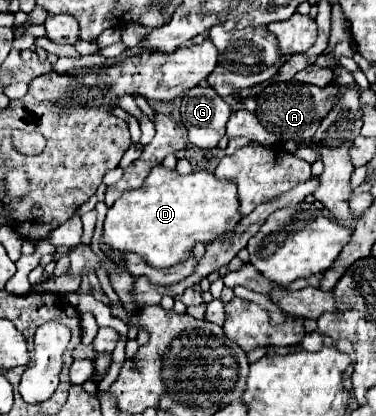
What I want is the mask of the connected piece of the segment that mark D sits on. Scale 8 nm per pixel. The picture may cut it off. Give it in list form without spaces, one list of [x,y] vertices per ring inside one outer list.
[[[156,166],[142,188],[124,192],[104,220],[102,240],[112,250],[134,252],[152,268],[170,268],[192,252],[196,242],[212,242],[240,220],[238,194],[234,182],[218,180],[210,172],[180,176],[176,170]]]

